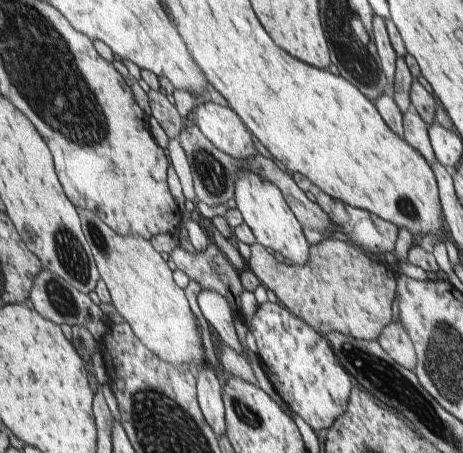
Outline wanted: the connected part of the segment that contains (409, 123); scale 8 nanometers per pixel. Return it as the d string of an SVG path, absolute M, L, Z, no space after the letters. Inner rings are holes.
M410 109L401 115L403 139L415 150L419 151L429 164L435 162L435 156L427 135L428 125Z

